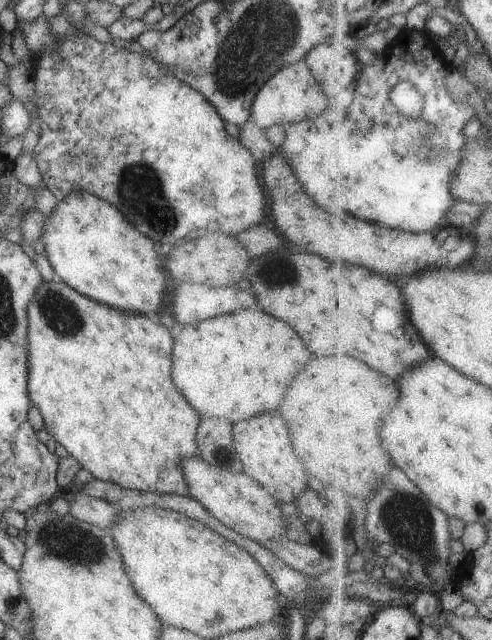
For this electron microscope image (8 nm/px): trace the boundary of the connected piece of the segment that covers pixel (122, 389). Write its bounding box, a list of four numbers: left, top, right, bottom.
[26,279,202,495]

